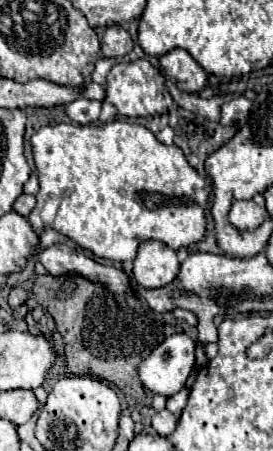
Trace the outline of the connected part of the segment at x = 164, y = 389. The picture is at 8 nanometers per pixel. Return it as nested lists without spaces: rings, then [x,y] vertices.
[[[187,334],[165,338],[141,364],[139,380],[145,390],[165,398],[177,394],[195,366],[195,342]]]

